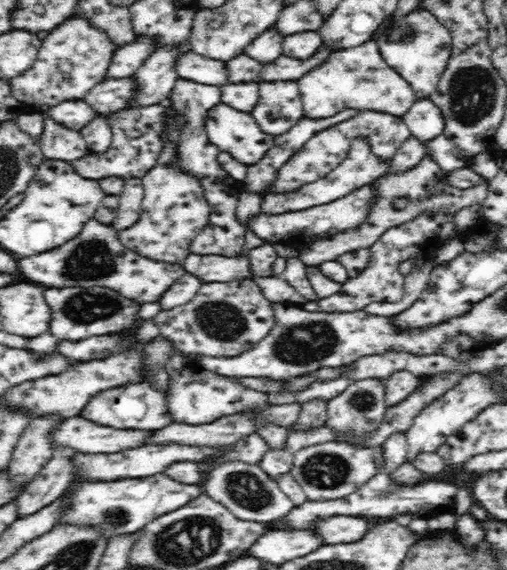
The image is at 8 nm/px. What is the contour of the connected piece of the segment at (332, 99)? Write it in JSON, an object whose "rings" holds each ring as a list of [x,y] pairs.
{"rings":[[[376,40],[334,51],[328,60],[302,76],[297,83],[305,117],[314,121],[330,118],[348,108],[381,111],[402,117],[417,100],[414,90],[401,78],[401,74],[388,68]]]}

